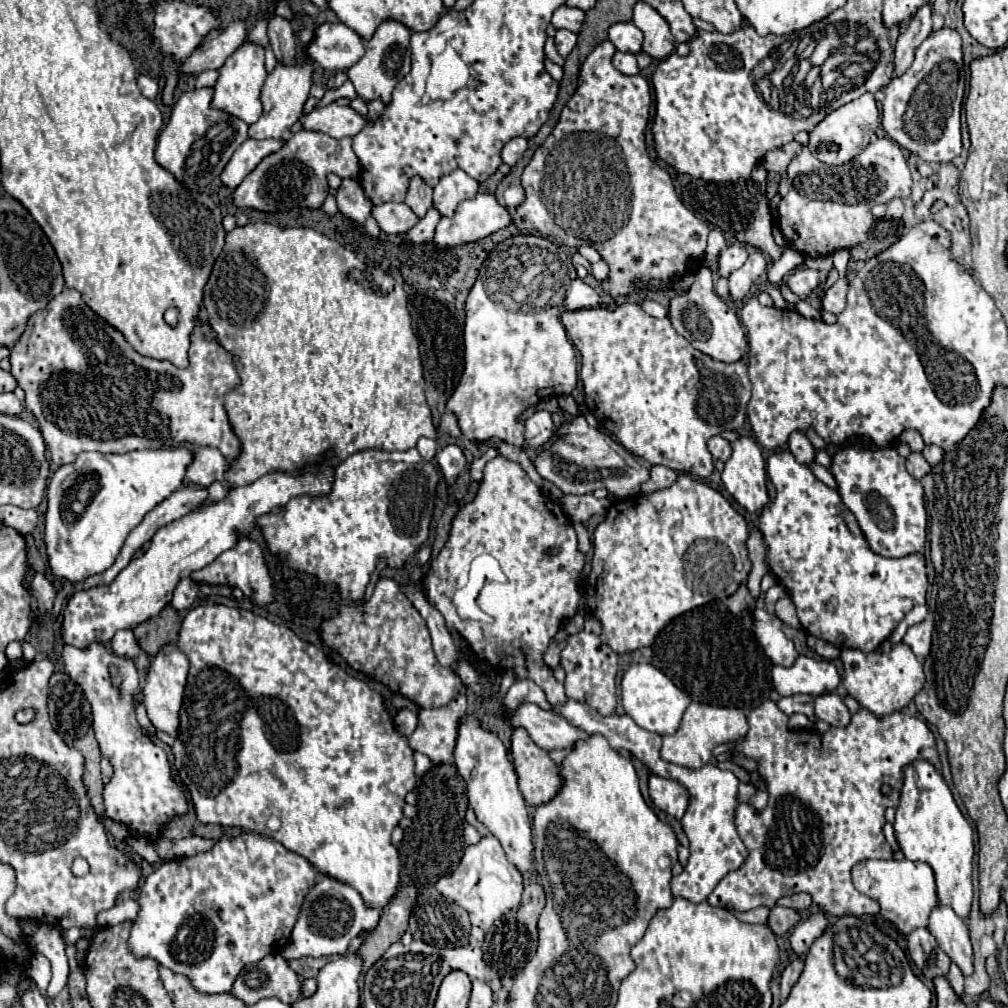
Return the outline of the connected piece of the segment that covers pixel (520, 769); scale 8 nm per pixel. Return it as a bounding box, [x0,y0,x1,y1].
[512,728,558,808]

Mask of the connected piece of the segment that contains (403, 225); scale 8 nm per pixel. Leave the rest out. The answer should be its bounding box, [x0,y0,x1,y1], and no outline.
[372,202,420,234]

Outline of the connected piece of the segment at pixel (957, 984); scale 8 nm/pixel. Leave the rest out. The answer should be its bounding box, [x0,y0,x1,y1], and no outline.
[946,962,964,994]

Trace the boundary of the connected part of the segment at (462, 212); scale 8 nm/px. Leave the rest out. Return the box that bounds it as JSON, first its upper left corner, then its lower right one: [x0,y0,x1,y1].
[434,192,512,246]

